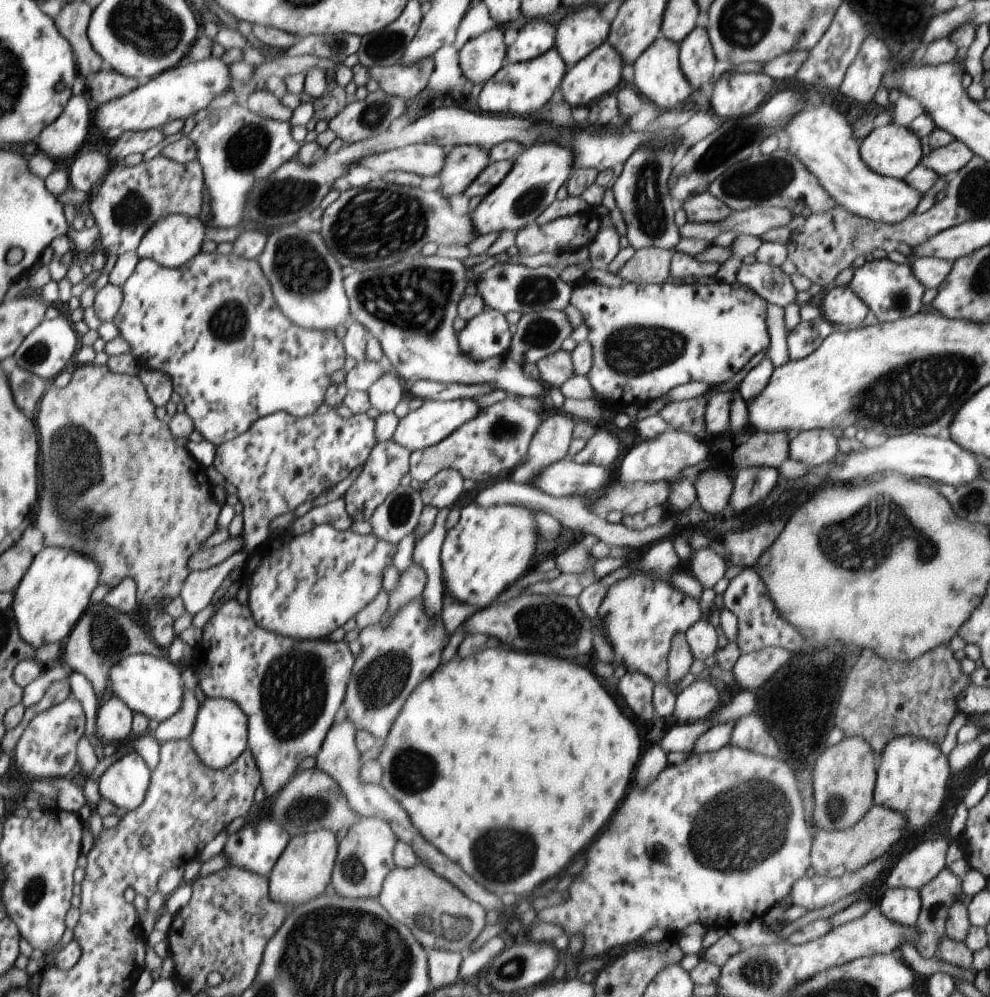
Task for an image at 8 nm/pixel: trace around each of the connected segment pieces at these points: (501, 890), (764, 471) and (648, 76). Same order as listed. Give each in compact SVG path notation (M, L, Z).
M505 648L477 652L477 656L471 658L459 658L455 653L446 663L441 663L437 670L433 670L413 688L412 695L404 703L397 719L389 728L388 735L378 740L377 745L380 750L377 751L379 753L375 760L381 766L379 786L399 802L423 840L427 840L439 854L457 864L485 890L498 897L511 893L520 899L521 894L529 894L537 884L553 878L559 870L563 870L601 832L601 828L625 796L625 788L631 782L633 774L631 768L637 760L641 746L633 724L623 716L623 712L605 692L605 688L587 668L561 658L525 654Z
M749 466L738 469L732 481L729 506L735 516L745 514L751 506L759 504L777 482L777 471L769 466Z
M659 35L659 38L633 62L632 68L632 84L635 86L635 90L657 110L673 109L673 106L685 102L687 96L691 94L689 80L685 80L685 74L681 72L680 68L680 44L667 40L663 35Z

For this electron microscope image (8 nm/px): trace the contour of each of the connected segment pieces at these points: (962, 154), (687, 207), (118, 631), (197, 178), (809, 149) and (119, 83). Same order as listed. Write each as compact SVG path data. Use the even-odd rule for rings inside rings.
M953 139L941 148L931 149L929 154L923 156L919 163L921 166L933 170L939 177L961 170L973 158L973 155L965 143Z
M707 190L676 206L685 212L686 222L721 222L729 214L729 208Z
M101 601L88 606L80 622L65 641L63 661L73 668L75 674L88 676L98 699L105 700L111 668L120 660L137 653L149 653L158 657L168 656L168 650L161 648L156 641L151 642L145 628L141 628L129 614Z
M159 154L148 162L141 161L135 166L125 166L121 162L114 163L109 174L105 176L103 184L98 187L98 191L92 192L88 198L90 199L89 211L96 218L96 225L100 231L95 248L100 247L106 256L110 253L120 256L127 252L137 251L143 236L149 232L149 228L155 226L165 216L181 214L200 217L203 212L203 202L205 202L203 200L205 184L204 168L198 159L180 163Z
M813 102L793 114L785 122L783 132L789 138L786 151L797 156L801 164L817 176L817 182L825 192L847 212L873 221L895 224L905 220L913 210L922 194L905 184L902 179L881 176L871 172L860 156L860 141L853 136L845 118L833 110L823 108Z
M104 67L97 75L92 75L89 79L84 79L86 90L90 92L97 104L103 105L117 100L121 96L135 91L139 88L140 80L125 76L116 70Z

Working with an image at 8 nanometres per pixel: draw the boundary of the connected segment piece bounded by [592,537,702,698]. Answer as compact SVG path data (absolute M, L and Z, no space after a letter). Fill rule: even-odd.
M670 537L644 549L639 560L633 563L633 572L633 576L627 576L607 587L605 598L597 609L611 644L613 660L609 664L593 660L592 665L597 676L610 680L613 670L623 664L626 672L639 672L653 682L663 684L675 698L682 688L687 688L694 681L694 676L687 673L677 684L669 684L666 657L672 648L673 636L684 633L702 617L697 596L689 596L681 584L673 584L673 580L681 576L681 556L675 555Z

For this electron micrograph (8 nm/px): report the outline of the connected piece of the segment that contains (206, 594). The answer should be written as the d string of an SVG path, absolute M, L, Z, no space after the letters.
M241 550L220 565L191 572L181 592L187 612L195 615L205 610L215 600L217 590L223 586L225 580L229 579L231 572L237 568L245 568L249 557L248 553Z

